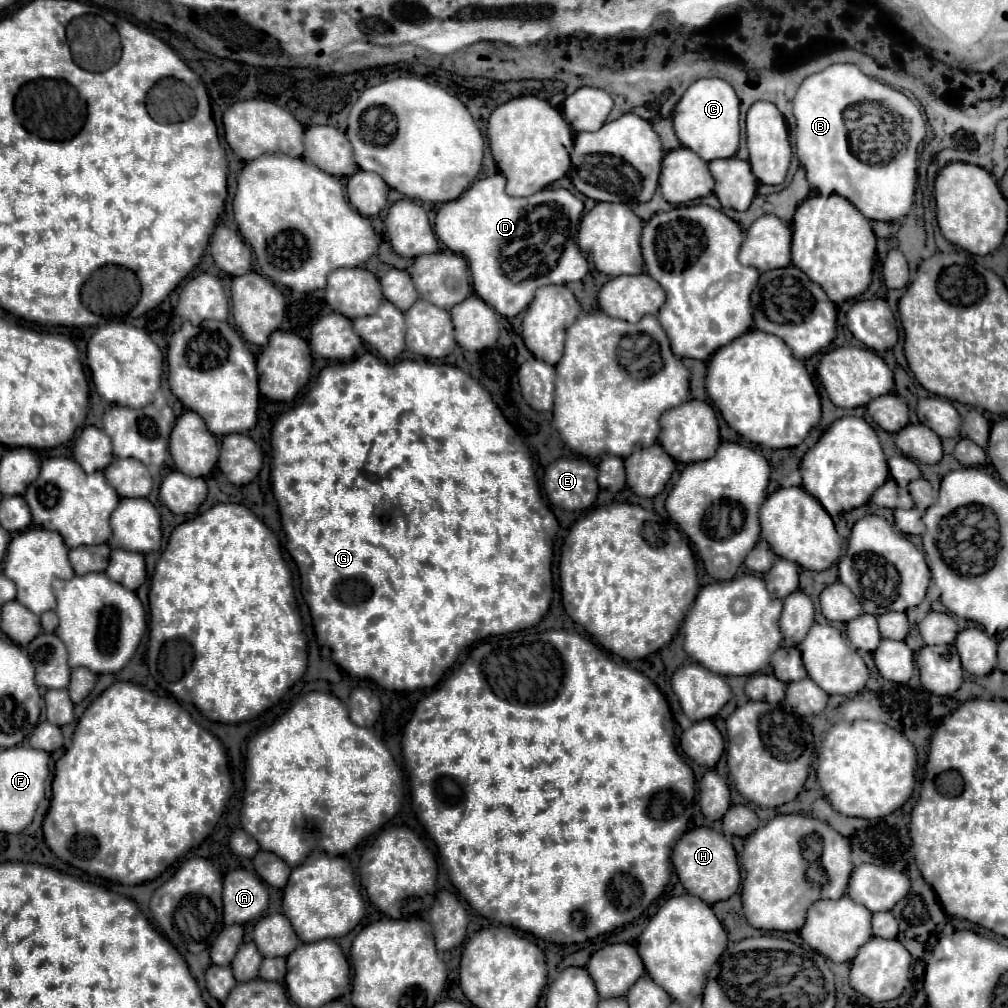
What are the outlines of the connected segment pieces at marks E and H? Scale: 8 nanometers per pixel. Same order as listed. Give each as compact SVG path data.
M556 459L546 467L544 493L552 505L566 511L588 509L598 495L596 467L586 459Z
M696 827L686 831L674 845L672 863L686 891L710 905L730 899L740 885L740 867L732 843L722 833L708 827Z

